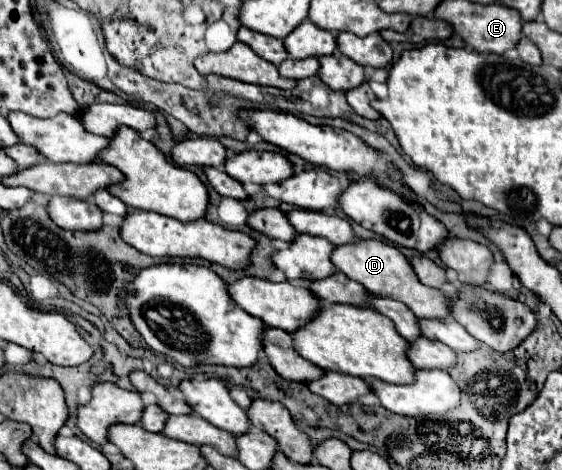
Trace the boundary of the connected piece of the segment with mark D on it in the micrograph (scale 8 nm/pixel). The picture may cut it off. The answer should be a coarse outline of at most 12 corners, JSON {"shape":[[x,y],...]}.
{"shape":[[381,240],[335,246],[337,272],[417,318],[449,316],[443,292]]}

